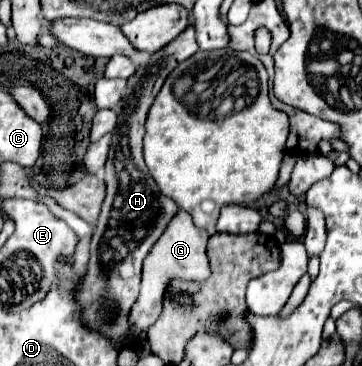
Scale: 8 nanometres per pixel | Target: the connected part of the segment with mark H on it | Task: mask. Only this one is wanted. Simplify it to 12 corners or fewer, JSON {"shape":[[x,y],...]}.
{"shape":[[192,23],[114,107],[106,201],[76,299],[118,349],[142,259],[178,205],[142,159],[148,109],[198,51]]}

